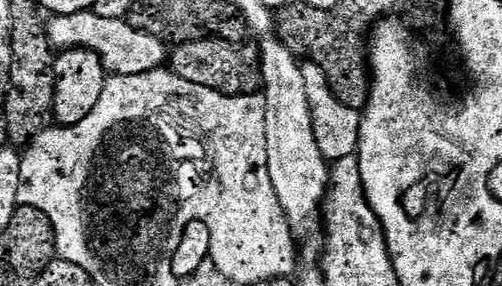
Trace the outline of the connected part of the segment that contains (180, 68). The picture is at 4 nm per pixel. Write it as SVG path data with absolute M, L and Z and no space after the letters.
M218 38L183 42L172 47L171 69L191 86L219 90L222 94L256 94L262 89L261 55L256 45L249 45Z

